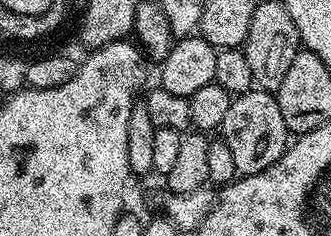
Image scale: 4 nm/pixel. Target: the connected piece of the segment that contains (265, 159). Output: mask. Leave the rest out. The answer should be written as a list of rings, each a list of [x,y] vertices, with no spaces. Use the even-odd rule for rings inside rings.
[[[256,88],[238,93],[231,108],[227,108],[223,115],[219,138],[227,144],[235,159],[238,175],[258,174],[271,168],[271,164],[278,162],[291,145],[291,132],[287,120],[283,120],[283,112],[279,112],[276,93]]]

